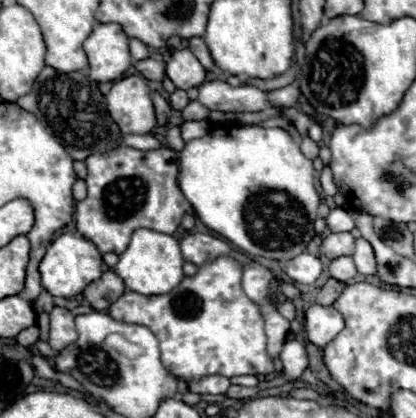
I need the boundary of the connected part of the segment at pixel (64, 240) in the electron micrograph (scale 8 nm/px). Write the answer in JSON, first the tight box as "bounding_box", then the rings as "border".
{"bounding_box":[39,234,103,298],"border":[[[61,234],[51,242],[51,246],[47,248],[47,254],[39,264],[41,284],[51,296],[73,298],[81,294],[89,282],[101,276],[101,264],[103,264],[101,252],[89,240],[85,240],[79,234]]]}

